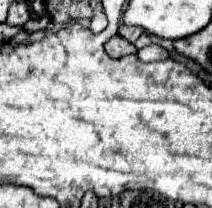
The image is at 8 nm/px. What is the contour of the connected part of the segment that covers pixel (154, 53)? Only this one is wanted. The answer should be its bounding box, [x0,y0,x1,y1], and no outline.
[138,44,168,62]

